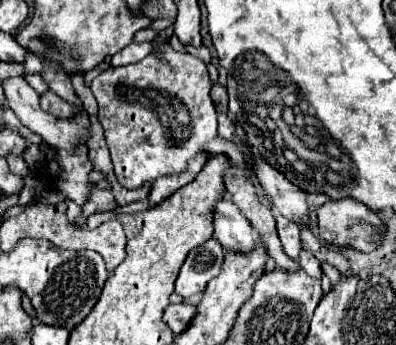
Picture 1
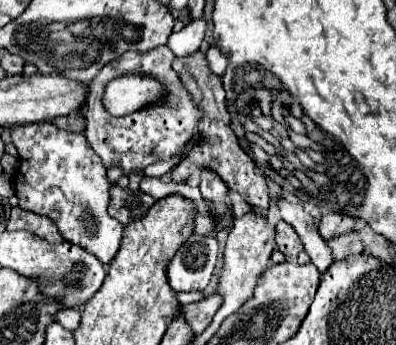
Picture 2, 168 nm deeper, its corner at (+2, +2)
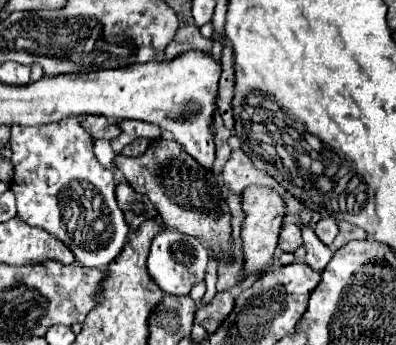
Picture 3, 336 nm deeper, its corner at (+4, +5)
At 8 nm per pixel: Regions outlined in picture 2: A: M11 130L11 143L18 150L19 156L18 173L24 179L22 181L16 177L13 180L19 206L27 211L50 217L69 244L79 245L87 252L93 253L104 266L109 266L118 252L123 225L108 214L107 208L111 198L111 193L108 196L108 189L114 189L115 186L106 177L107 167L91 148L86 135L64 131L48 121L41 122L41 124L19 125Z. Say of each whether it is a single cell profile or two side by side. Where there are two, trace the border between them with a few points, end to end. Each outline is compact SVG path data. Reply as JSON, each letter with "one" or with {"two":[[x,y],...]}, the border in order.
{"A":"one"}

